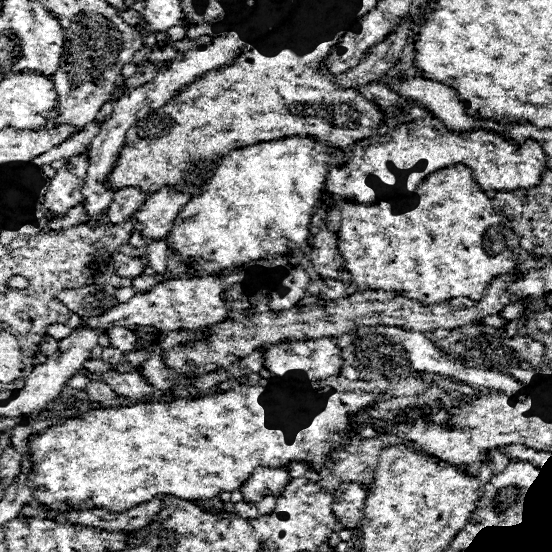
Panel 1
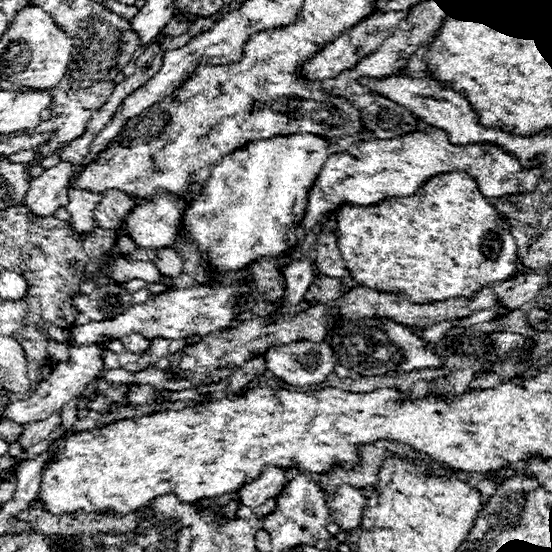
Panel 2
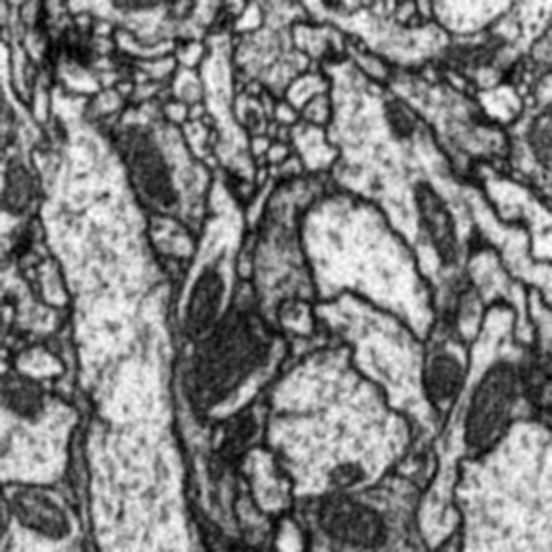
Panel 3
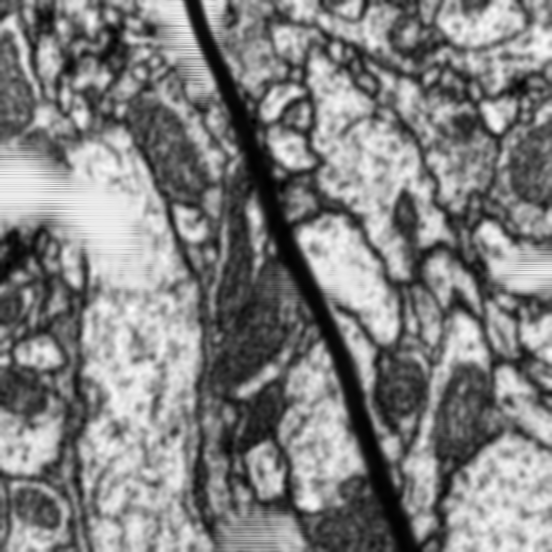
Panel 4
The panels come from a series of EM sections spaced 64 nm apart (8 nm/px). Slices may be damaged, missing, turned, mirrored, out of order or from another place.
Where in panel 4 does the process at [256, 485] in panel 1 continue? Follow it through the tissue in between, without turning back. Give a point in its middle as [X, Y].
[68, 241]

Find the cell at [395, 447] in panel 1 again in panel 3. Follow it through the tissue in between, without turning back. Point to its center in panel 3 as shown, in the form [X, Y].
[11, 432]

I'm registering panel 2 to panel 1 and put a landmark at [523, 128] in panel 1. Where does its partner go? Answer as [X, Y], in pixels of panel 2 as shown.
[530, 138]

